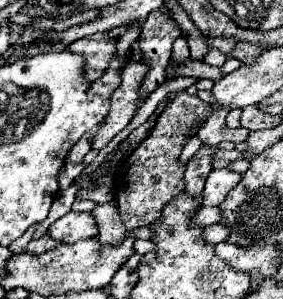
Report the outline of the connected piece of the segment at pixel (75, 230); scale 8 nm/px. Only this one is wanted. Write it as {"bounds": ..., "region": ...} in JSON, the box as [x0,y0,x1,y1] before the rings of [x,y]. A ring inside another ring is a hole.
{"bounds":[49,212,99,244],"region":[[[69,212],[49,228],[49,234],[57,238],[57,242],[73,244],[81,238],[95,238],[99,230],[91,212]]]}

